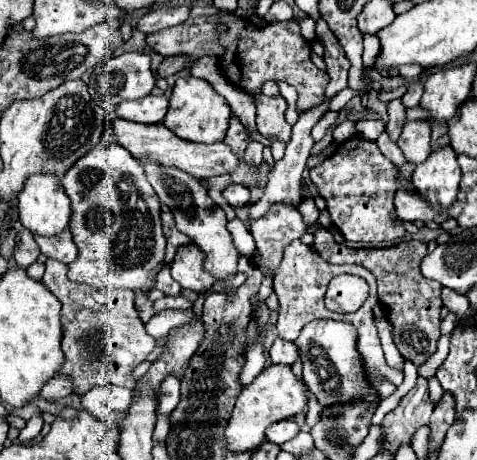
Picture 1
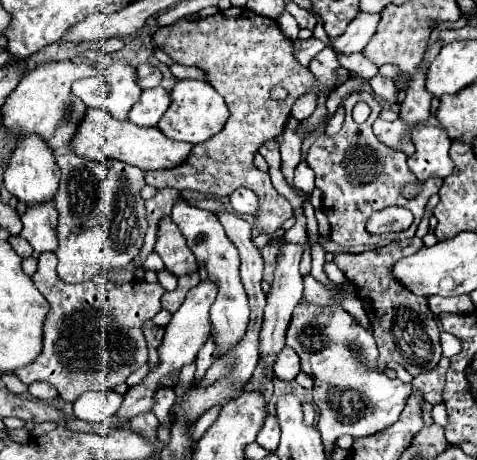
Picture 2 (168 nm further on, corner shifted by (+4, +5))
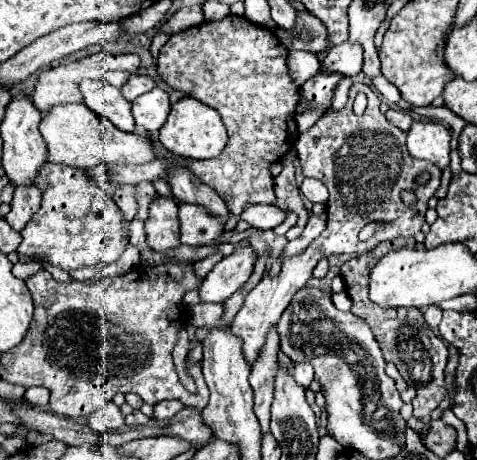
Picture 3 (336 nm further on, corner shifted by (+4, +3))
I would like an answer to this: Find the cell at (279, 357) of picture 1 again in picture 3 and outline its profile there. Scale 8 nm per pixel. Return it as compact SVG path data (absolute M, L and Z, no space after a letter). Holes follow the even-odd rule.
M296 364L296 368L294 368L294 378L296 378L298 384L302 384L304 388L308 388L308 386L312 384L312 380L314 380L314 370L312 370L312 366L310 366L310 364Z

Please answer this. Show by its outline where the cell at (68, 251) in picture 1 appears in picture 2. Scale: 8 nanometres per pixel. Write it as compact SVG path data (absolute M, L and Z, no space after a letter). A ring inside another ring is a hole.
M44 202L38 206L32 206L26 210L26 214L20 218L24 228L20 232L20 236L24 240L30 242L30 246L36 252L54 252L58 246L58 238L56 238L56 222L58 222L58 214L54 204Z

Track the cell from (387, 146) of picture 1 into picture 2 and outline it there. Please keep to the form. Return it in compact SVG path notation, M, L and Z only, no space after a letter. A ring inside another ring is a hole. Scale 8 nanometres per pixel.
M378 118L374 122L374 134L376 138L380 138L380 142L384 142L386 146L392 146L394 150L403 151L408 157L415 152L415 147L410 142L410 132L402 120L384 122Z

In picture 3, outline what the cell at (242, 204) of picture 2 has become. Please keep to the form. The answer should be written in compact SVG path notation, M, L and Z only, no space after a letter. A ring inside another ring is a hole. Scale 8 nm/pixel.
M250 204L244 214L242 220L246 220L248 224L252 224L254 228L260 230L272 230L278 224L282 224L286 220L286 214L276 208L276 206L264 206L264 204Z

